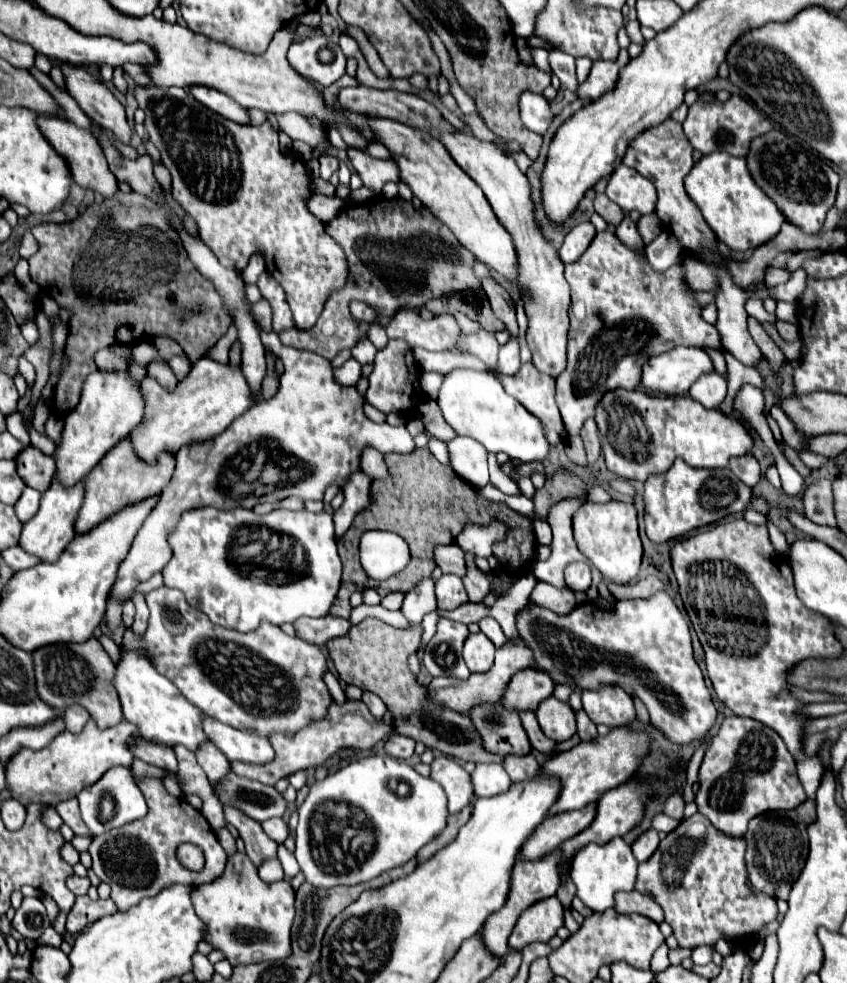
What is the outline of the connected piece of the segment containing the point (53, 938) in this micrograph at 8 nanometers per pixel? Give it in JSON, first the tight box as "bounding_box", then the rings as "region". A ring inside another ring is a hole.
{"bounding_box":[37,926,63,948],"region":[[[52,926],[45,929],[43,935],[37,941],[38,945],[47,945],[59,948],[63,942],[63,938],[54,930]]]}

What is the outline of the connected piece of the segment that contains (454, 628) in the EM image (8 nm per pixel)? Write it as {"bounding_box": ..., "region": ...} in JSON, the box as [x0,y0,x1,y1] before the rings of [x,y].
{"bounding_box":[423,618,469,680],"region":[[[441,618],[437,624],[435,636],[423,648],[423,666],[427,672],[437,676],[455,676],[461,680],[469,678],[469,670],[461,658],[463,640],[467,638],[469,630],[465,624]]]}

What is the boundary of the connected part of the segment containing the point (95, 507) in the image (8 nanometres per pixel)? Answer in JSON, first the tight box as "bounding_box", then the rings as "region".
{"bounding_box":[75,436,175,534],"region":[[[129,436],[123,438],[117,446],[113,446],[99,460],[99,464],[85,478],[87,492],[85,492],[85,500],[83,500],[79,518],[75,522],[77,534],[83,534],[83,532],[91,530],[99,522],[103,522],[105,518],[109,518],[111,514],[115,514],[119,508],[131,506],[133,502],[139,502],[143,498],[149,498],[149,496],[155,496],[155,494],[163,492],[163,488],[171,480],[173,468],[175,468],[175,454],[159,454],[157,462],[147,466],[147,462],[143,462],[135,454],[135,448],[131,444],[131,438]]]}

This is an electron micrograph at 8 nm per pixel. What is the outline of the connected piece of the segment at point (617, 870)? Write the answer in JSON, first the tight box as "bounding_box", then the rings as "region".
{"bounding_box":[571,838,637,912],"region":[[[613,838],[607,844],[587,844],[581,848],[571,866],[571,882],[577,888],[577,896],[595,912],[603,912],[613,906],[613,896],[619,890],[631,892],[637,878],[637,860],[631,852],[631,846],[623,838]]]}

